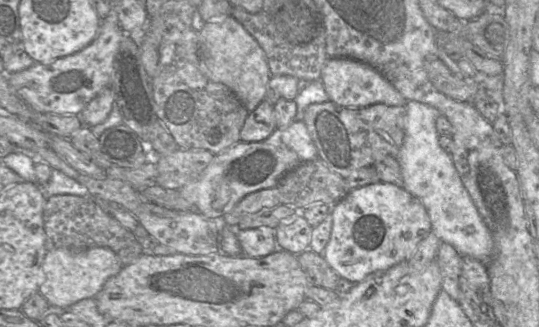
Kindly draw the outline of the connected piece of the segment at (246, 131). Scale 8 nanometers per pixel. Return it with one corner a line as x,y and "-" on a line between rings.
262,101
255,110
249,112
240,130
241,142
260,142
267,139
277,129
273,105

